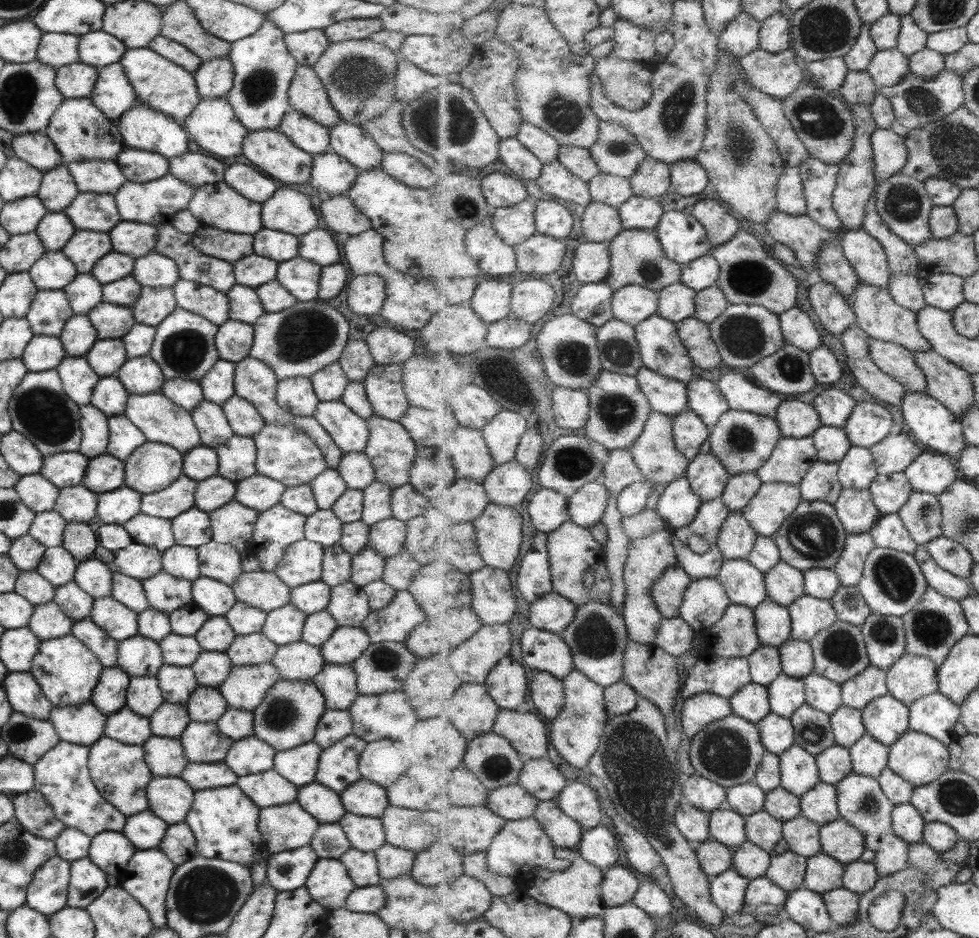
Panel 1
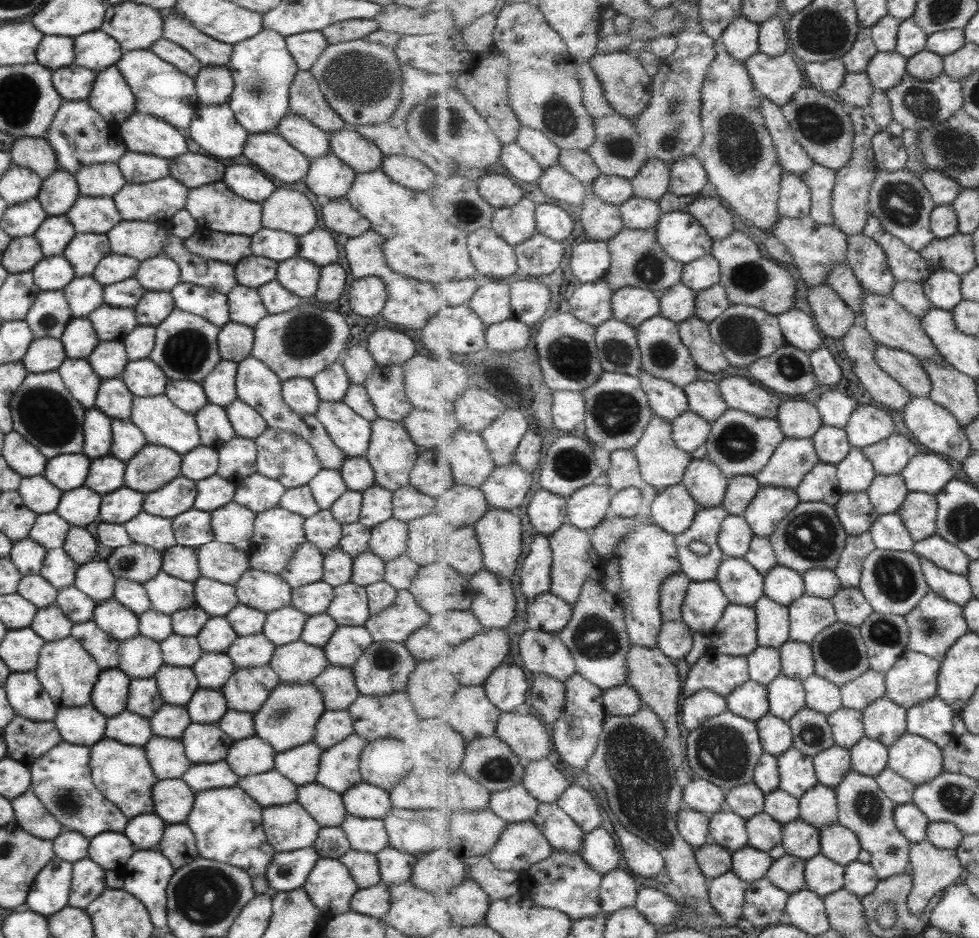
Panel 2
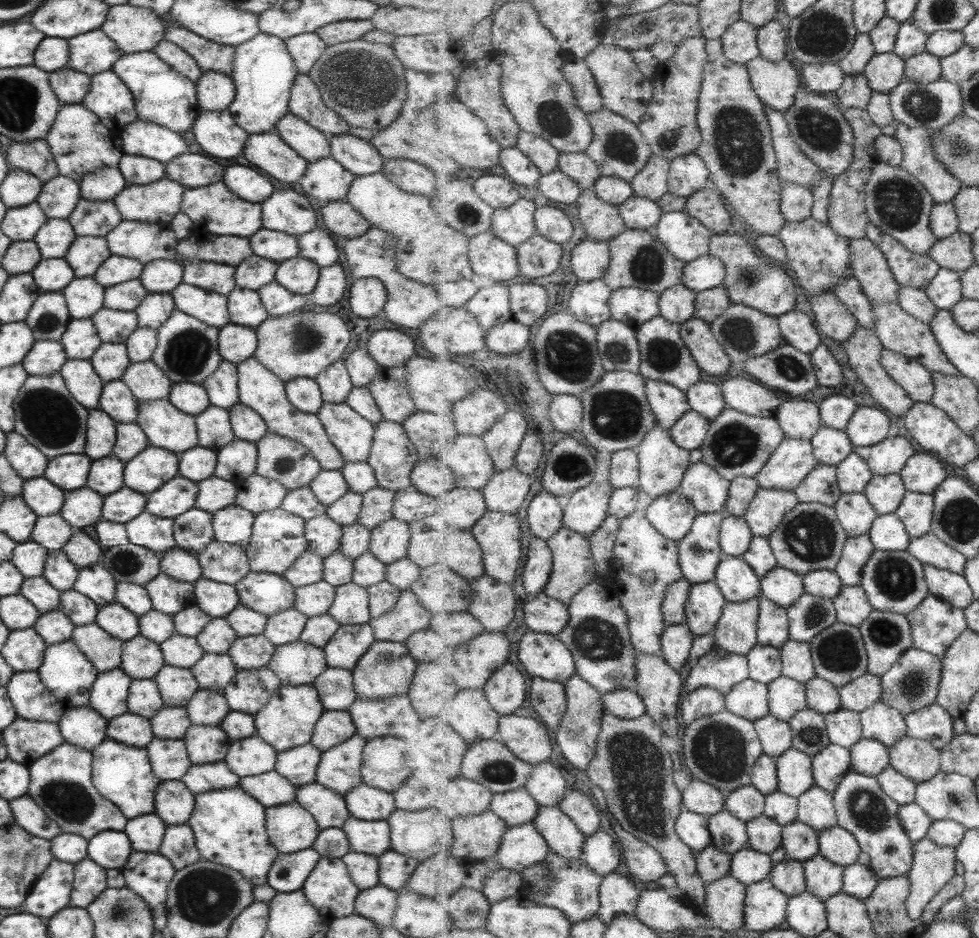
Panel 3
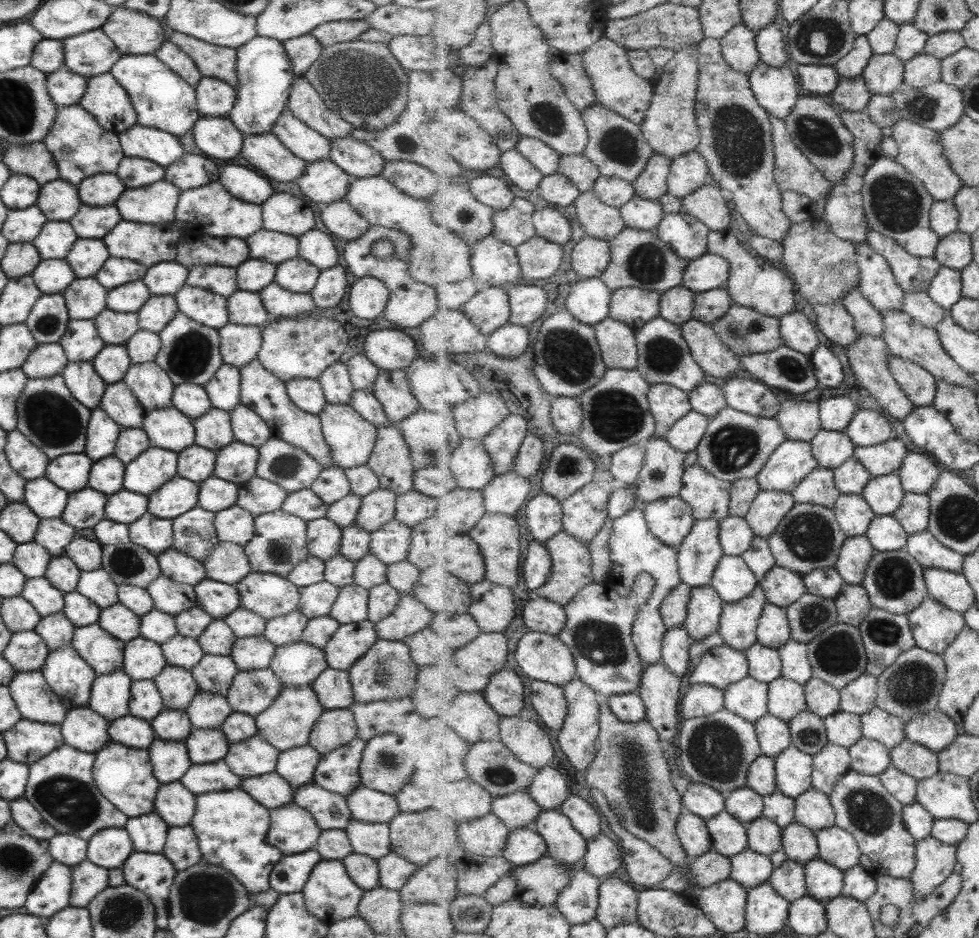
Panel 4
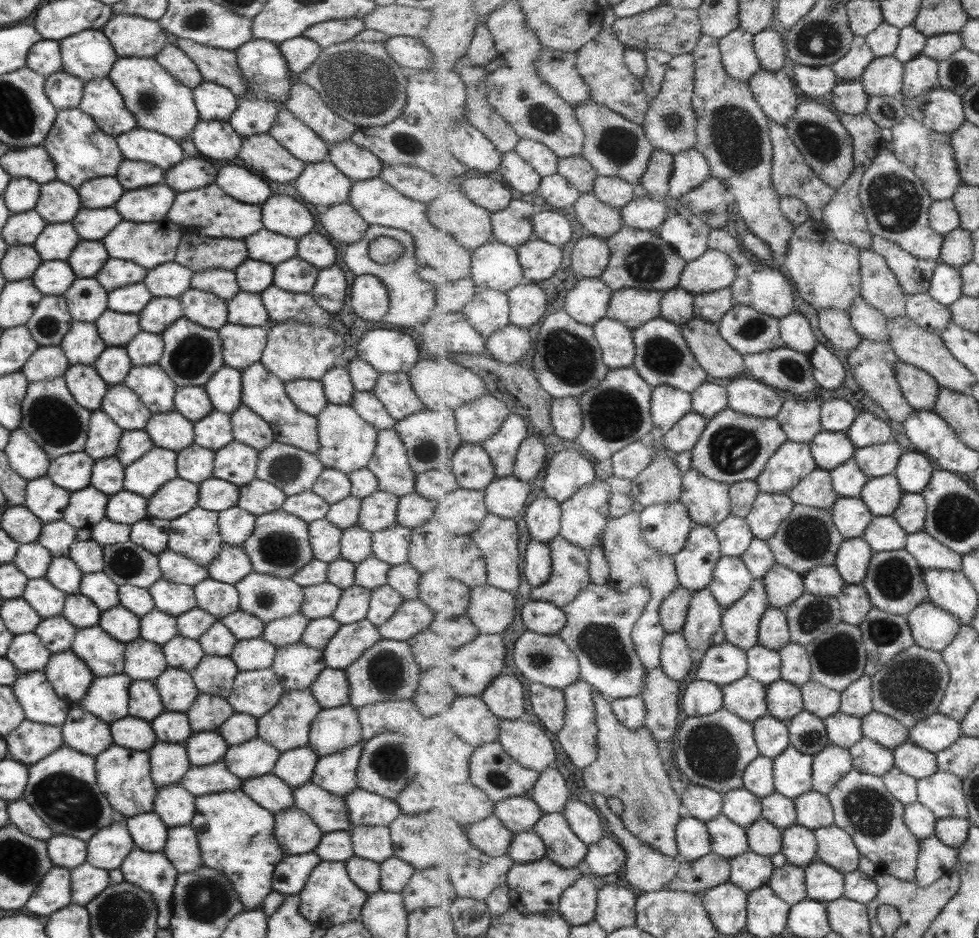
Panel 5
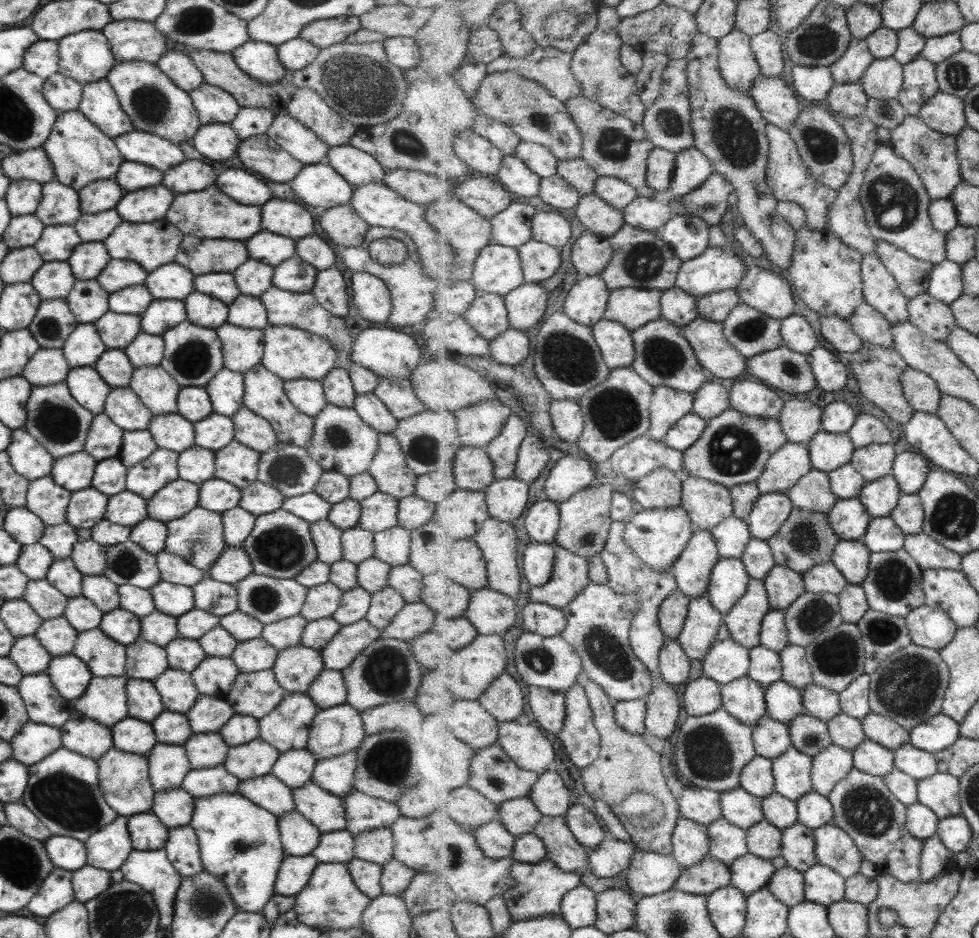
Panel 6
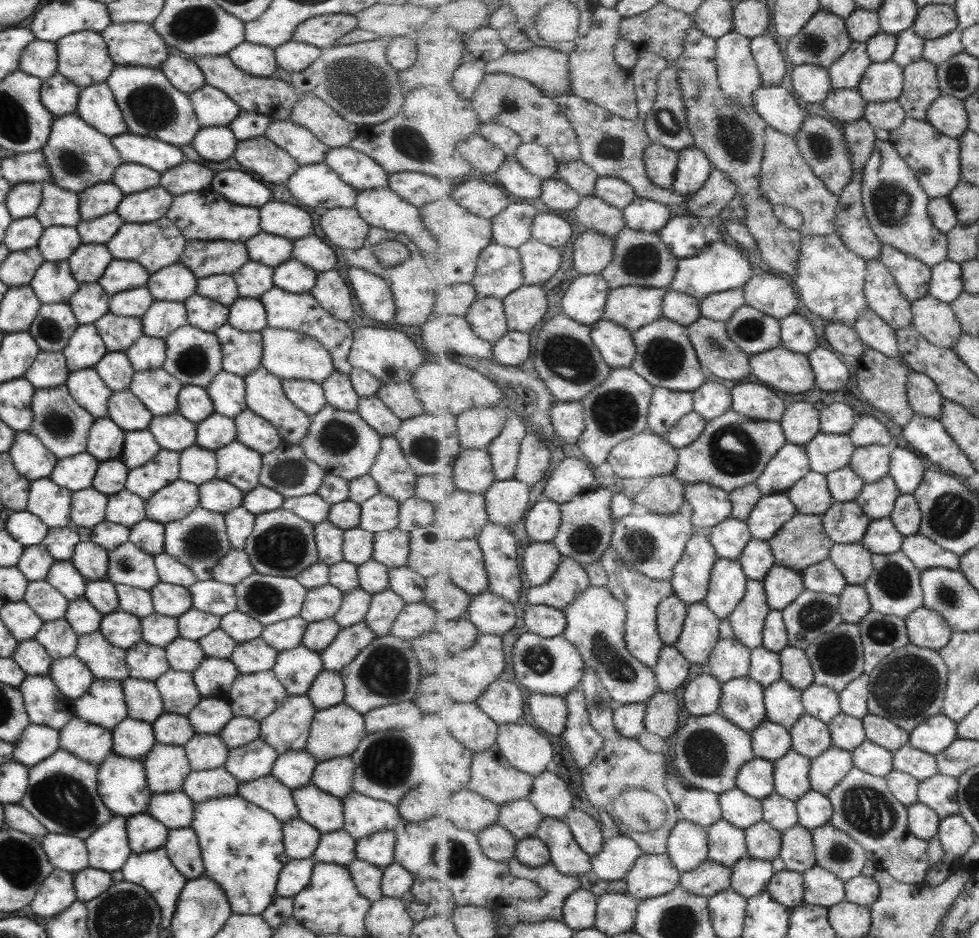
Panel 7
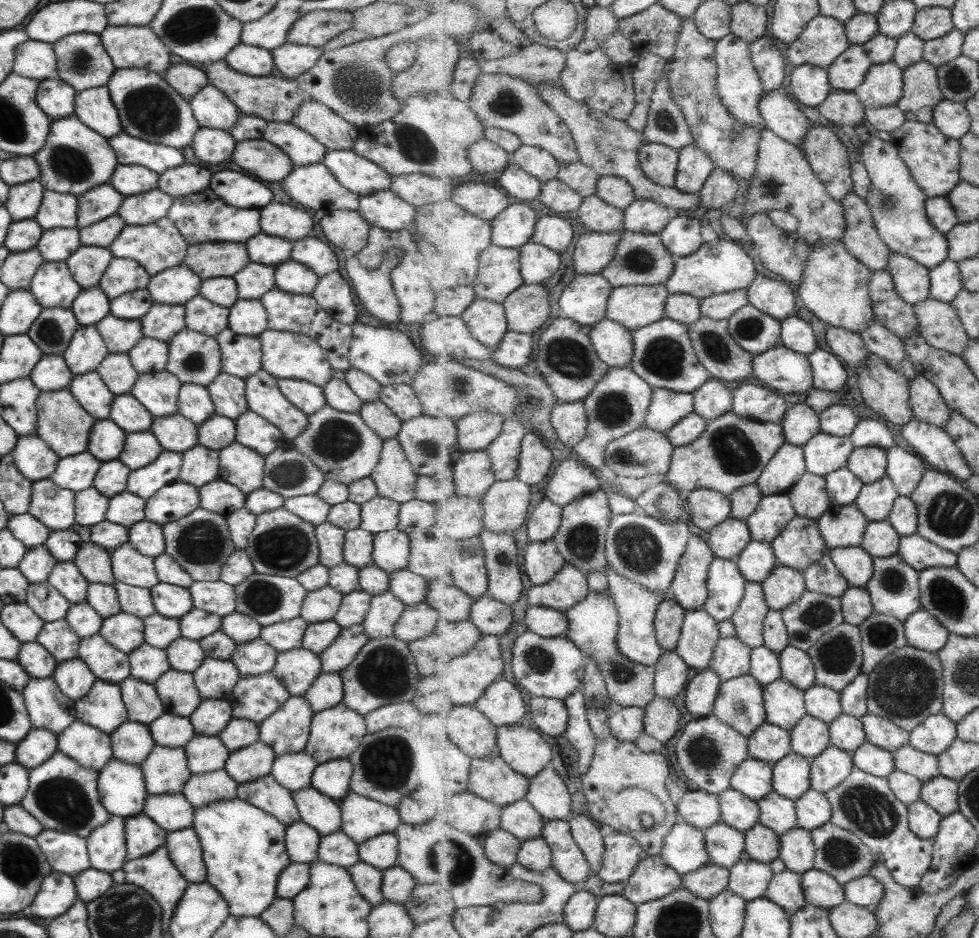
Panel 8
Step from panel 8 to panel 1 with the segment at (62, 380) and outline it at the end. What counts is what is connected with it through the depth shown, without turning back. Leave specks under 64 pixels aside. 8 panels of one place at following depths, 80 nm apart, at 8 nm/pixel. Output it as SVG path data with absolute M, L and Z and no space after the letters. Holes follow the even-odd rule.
M32 335L20 359L29 372L43 372L57 368L65 356L59 337Z

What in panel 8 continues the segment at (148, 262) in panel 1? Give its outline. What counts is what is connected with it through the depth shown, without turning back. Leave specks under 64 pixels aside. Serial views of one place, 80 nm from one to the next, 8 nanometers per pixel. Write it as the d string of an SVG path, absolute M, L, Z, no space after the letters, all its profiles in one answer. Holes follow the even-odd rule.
M181 264L151 276L146 289L155 304L184 305L199 295L201 281L189 267Z

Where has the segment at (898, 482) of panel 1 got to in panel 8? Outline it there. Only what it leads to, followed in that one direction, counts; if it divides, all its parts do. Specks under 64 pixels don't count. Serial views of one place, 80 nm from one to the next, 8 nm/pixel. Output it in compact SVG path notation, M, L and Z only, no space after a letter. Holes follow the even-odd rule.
M888 477L866 484L855 505L870 521L885 521L890 516L900 493Z

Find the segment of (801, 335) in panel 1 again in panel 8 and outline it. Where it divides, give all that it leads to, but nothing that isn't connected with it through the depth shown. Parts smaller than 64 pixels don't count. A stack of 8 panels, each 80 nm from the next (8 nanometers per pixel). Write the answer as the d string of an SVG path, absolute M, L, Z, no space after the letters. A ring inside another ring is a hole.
M796 314L782 320L782 345L806 355L819 348L813 326Z

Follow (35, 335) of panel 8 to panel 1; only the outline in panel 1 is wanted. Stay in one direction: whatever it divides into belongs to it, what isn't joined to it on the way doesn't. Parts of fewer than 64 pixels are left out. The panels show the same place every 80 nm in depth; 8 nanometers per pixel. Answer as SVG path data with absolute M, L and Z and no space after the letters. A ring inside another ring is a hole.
M38 290L24 319L33 335L59 336L72 312L62 290Z

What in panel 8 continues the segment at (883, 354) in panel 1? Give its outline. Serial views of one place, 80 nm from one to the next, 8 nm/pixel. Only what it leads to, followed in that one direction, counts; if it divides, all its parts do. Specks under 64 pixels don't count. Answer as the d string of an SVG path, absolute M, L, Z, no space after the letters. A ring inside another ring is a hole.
M918 375L910 381L910 403L919 420L940 425L941 429L947 427L952 411L932 380Z

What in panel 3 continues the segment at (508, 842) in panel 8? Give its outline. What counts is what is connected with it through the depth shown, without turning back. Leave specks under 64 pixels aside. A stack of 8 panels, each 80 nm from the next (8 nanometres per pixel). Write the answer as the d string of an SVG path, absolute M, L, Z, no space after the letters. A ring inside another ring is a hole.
M489 810L480 815L455 817L452 827L455 843L451 854L473 862L494 858L509 826L497 813Z

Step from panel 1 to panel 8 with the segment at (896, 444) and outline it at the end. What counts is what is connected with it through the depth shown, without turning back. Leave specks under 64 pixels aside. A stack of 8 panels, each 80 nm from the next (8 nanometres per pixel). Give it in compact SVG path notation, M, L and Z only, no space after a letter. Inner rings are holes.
M880 447L856 448L846 468L855 473L856 476L859 476L865 484L878 482L888 477L888 453Z

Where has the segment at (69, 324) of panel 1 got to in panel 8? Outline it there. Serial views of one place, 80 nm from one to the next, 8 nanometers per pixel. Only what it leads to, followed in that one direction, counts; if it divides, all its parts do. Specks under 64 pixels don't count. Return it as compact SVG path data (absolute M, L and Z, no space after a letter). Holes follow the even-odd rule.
M78 325L62 357L67 368L75 375L95 371L107 355L105 343L94 325Z

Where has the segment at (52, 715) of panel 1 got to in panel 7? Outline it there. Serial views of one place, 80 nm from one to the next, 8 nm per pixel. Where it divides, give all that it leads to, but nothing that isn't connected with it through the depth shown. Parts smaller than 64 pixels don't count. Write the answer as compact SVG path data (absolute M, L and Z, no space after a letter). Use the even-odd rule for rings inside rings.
M73 716L58 730L58 748L98 766L112 753L112 736L109 730Z

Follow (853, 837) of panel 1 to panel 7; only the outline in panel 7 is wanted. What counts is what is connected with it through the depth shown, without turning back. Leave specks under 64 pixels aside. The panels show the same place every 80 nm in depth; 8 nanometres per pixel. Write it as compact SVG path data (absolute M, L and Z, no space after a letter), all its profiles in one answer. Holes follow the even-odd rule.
M830 823L812 829L816 844L816 862L848 881L859 876L869 858L866 848L848 832Z

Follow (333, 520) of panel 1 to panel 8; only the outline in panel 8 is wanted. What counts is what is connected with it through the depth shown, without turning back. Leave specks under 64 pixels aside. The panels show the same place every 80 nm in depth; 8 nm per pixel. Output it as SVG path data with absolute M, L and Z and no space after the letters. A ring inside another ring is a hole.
M323 522L314 525L314 535L318 544L318 564L329 569L344 562L342 559L344 530L342 528Z

